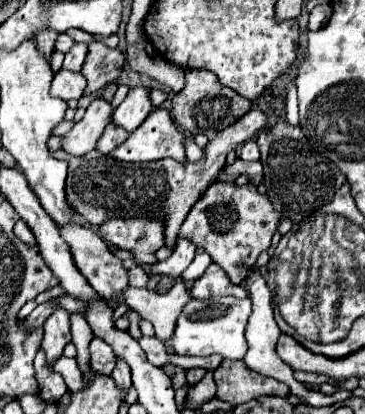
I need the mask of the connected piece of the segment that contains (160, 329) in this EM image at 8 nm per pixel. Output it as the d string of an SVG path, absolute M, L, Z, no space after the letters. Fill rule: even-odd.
M178 280L172 286L172 290L166 294L128 286L118 296L118 300L124 300L132 310L140 312L142 318L150 320L156 330L156 338L166 344L168 354L174 354L174 350L170 350L170 346L168 346L168 342L174 334L174 322L178 320L178 314L182 312L186 302L192 300L190 290L186 288L186 284L182 280Z

